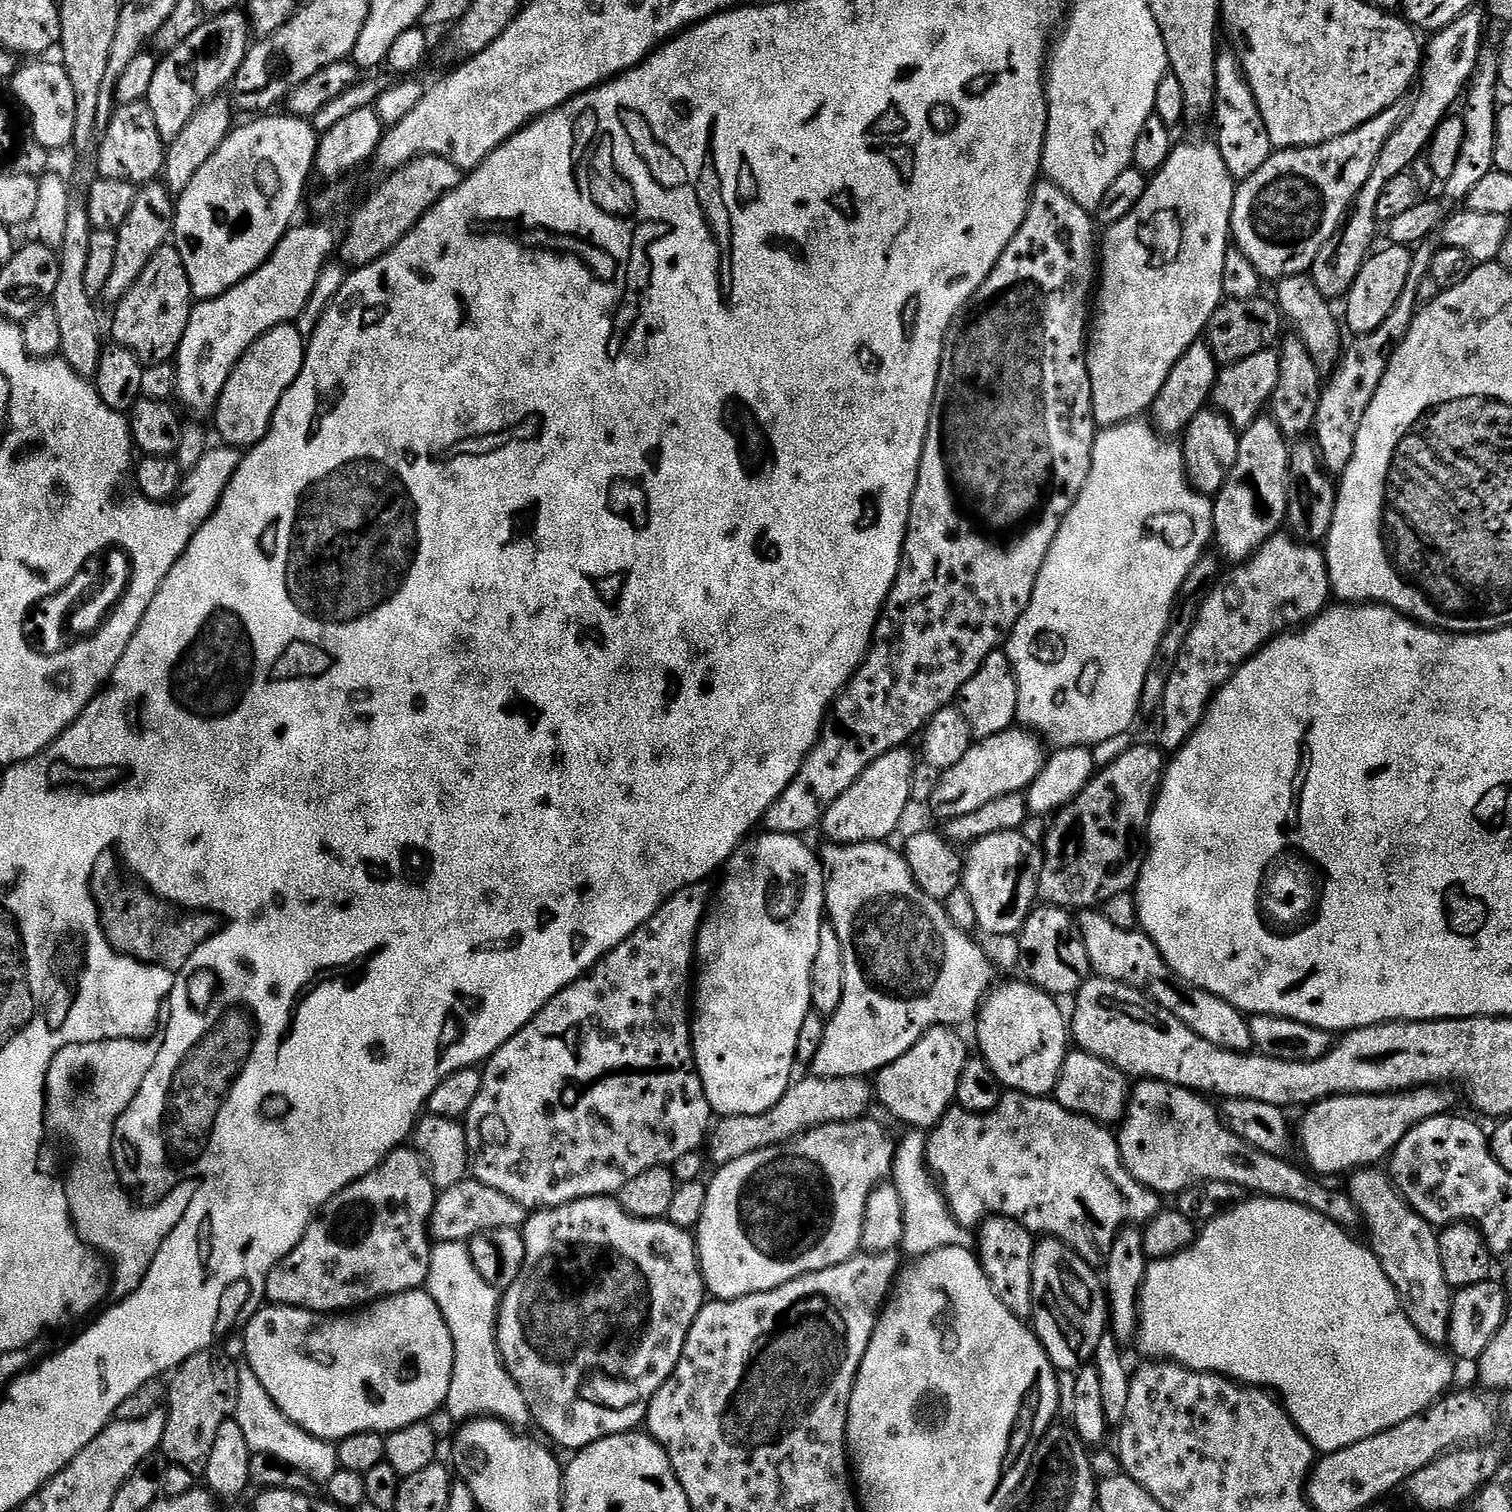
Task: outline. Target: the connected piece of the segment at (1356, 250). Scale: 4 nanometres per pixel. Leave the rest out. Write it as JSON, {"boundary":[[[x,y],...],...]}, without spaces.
{"boundary":[[[1477,6],[1466,14],[1454,18],[1450,26],[1431,33],[1429,40],[1432,41],[1429,44],[1427,41],[1418,77],[1420,97],[1413,102],[1412,109],[1410,107],[1407,109],[1404,121],[1400,123],[1394,134],[1390,134],[1386,146],[1382,146],[1382,154],[1378,154],[1378,162],[1370,178],[1366,178],[1366,186],[1362,186],[1362,190],[1357,194],[1356,203],[1352,205],[1338,235],[1330,242],[1326,242],[1318,258],[1314,258],[1310,275],[1314,286],[1318,286],[1318,290],[1322,290],[1324,296],[1347,297],[1349,290],[1352,289],[1354,278],[1358,278],[1365,260],[1373,251],[1372,243],[1376,240],[1376,227],[1378,227],[1376,218],[1378,198],[1382,198],[1382,190],[1386,190],[1386,182],[1390,182],[1390,178],[1398,178],[1398,174],[1408,172],[1414,161],[1425,155],[1444,117],[1455,109],[1452,108],[1455,104],[1457,107],[1461,103],[1468,81],[1471,80],[1477,64],[1480,63],[1480,53],[1486,47],[1484,20],[1486,21],[1485,9]]]}

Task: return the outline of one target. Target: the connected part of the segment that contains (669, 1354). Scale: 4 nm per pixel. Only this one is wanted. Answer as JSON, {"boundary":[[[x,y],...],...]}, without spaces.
{"boundary":[[[591,1196],[557,1208],[533,1211],[524,1221],[522,1231],[526,1246],[524,1270],[503,1293],[496,1323],[496,1341],[508,1372],[524,1391],[528,1408],[532,1411],[532,1420],[540,1423],[541,1430],[549,1436],[547,1439],[553,1445],[561,1444],[564,1448],[572,1448],[571,1450],[585,1448],[607,1436],[639,1429],[647,1421],[648,1407],[654,1394],[658,1394],[658,1390],[678,1366],[686,1346],[686,1338],[690,1334],[690,1326],[694,1326],[694,1318],[698,1318],[706,1303],[704,1275],[700,1271],[700,1254],[696,1249],[693,1233],[687,1228],[674,1226],[667,1218],[643,1220],[632,1216],[622,1207],[619,1199],[612,1196]]]}

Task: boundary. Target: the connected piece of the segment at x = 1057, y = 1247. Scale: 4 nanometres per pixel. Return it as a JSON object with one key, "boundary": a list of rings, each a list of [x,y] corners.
{"boundary":[[[1044,1238],[1034,1250],[1032,1299],[1034,1331],[1046,1350],[1052,1367],[1075,1374],[1095,1357],[1110,1324],[1105,1281],[1060,1238]]]}

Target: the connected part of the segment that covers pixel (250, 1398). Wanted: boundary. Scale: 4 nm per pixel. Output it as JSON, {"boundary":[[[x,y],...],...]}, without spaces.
{"boundary":[[[244,1366],[238,1374],[238,1402],[234,1413],[235,1427],[242,1430],[248,1447],[253,1452],[262,1454],[274,1454],[274,1458],[282,1458],[282,1462],[290,1462],[290,1466],[298,1466],[317,1482],[326,1482],[334,1478],[334,1474],[340,1468],[340,1459],[336,1453],[335,1443],[319,1440],[311,1436],[305,1428],[300,1428],[272,1401],[270,1394],[266,1394],[266,1386],[258,1382],[254,1370]]]}

